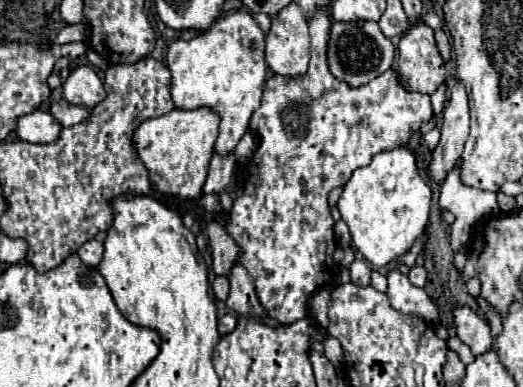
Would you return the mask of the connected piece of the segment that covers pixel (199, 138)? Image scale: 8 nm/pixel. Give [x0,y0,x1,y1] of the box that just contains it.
[134,107,220,199]

